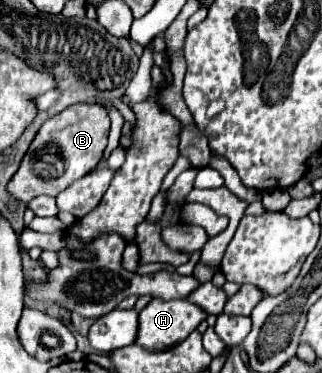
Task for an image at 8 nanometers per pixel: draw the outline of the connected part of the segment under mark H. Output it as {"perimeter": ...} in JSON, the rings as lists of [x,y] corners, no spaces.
{"perimeter":[[[151,300],[139,314],[139,336],[135,344],[145,346],[147,350],[167,350],[179,342],[183,342],[203,320],[207,320],[207,312],[189,300]]]}

